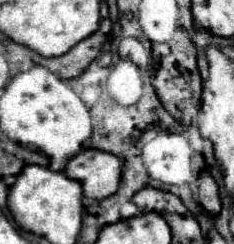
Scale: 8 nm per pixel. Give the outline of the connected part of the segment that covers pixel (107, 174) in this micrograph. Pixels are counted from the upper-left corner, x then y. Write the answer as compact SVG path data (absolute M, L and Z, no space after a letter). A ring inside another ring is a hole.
M85 149L67 163L65 175L81 183L85 197L99 201L117 191L121 179L121 161L111 153Z

